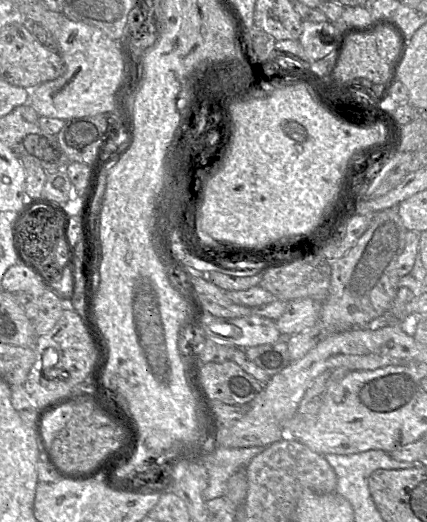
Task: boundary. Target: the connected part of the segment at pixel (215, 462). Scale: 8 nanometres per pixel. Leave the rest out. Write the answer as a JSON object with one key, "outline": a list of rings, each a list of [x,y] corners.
{"outline":[[[220,447],[204,461],[208,472],[208,486],[204,491],[206,501],[226,494],[229,478],[239,469],[246,469],[251,460],[266,447]]]}

